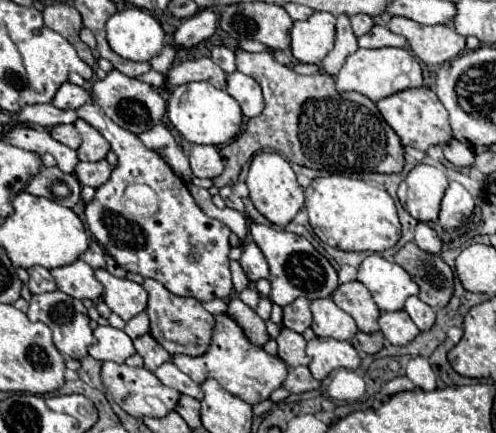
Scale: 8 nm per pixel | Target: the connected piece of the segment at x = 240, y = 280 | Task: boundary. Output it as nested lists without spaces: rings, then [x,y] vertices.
[[[231,262],[231,274],[233,274],[233,288],[237,294],[249,286],[249,280],[247,280],[245,272],[241,270],[239,262]]]

